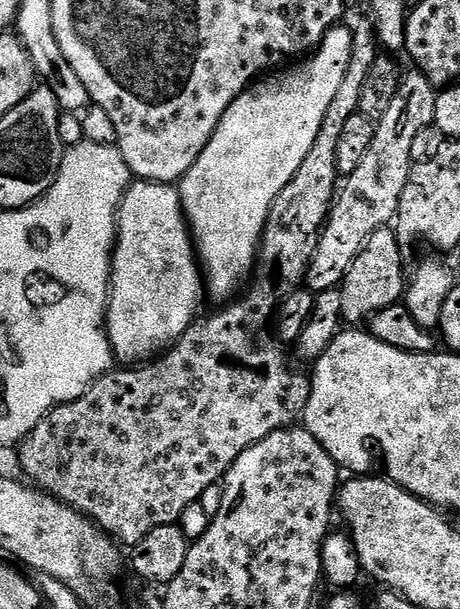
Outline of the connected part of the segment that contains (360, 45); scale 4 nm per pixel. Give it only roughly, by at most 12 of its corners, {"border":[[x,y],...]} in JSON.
{"border":[[373,21],[243,291],[18,445],[121,545],[310,402],[268,323],[304,284]]}

